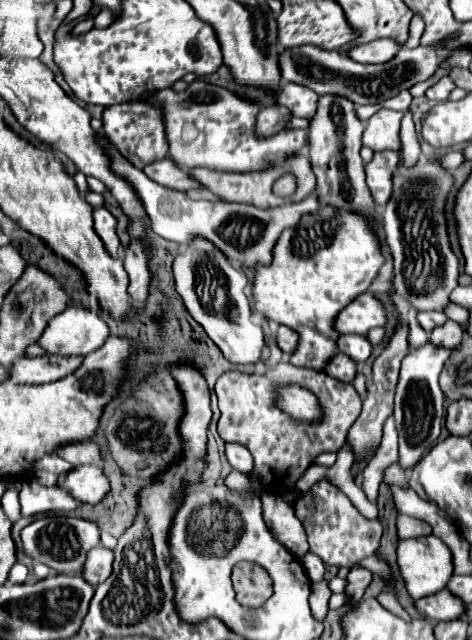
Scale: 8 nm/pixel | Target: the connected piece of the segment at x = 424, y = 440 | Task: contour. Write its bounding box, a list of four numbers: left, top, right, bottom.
[394,342,450,470]

